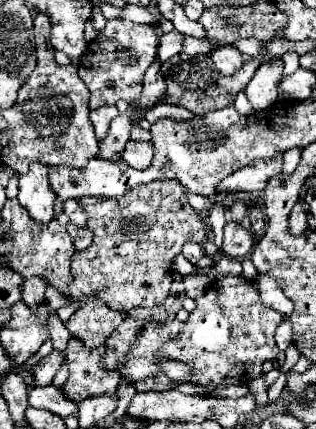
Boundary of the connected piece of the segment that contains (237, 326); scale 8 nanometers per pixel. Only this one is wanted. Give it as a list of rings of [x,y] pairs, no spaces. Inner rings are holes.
[[[241,275],[223,277],[195,299],[197,307],[189,313],[181,335],[175,341],[165,343],[157,359],[179,359],[195,367],[191,383],[199,385],[237,385],[261,375],[261,365],[267,359],[279,355],[279,347],[273,339],[275,327],[281,323],[281,315],[259,301],[259,293]]]

